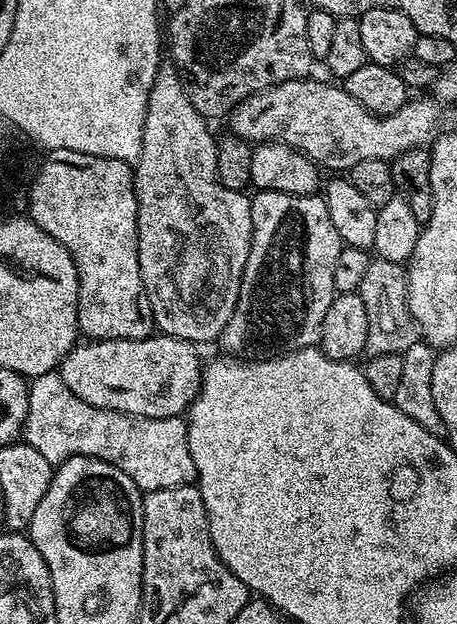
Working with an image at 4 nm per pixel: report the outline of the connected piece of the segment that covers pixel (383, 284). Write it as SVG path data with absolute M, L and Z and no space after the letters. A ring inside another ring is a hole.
M377 256L371 257L364 280L360 280L357 290L360 300L364 300L364 308L368 311L368 340L365 353L401 354L412 344L420 340L420 331L412 312L408 308L407 267L401 262L384 260Z

